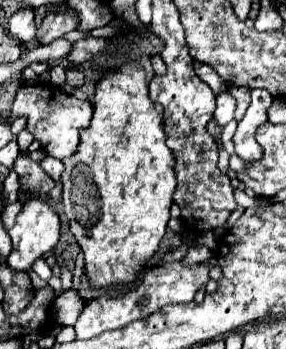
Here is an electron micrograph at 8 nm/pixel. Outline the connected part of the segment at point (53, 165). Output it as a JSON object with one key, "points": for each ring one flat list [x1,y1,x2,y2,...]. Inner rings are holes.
{"points":[[48,156,48,158,44,158,44,160,40,162,40,166,44,168,44,172,46,172,48,176,52,176,52,180,60,182,62,172,64,172,64,164,62,164,62,160,56,160,56,158]]}

